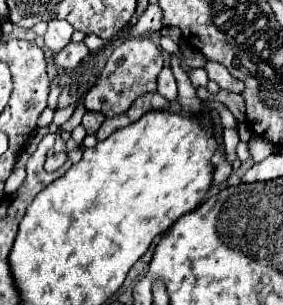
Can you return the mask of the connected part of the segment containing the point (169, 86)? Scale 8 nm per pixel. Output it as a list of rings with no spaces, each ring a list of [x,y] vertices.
[[[166,66],[160,76],[158,76],[158,92],[168,100],[168,102],[174,102],[176,100],[176,80],[172,76],[172,70],[170,66]]]

